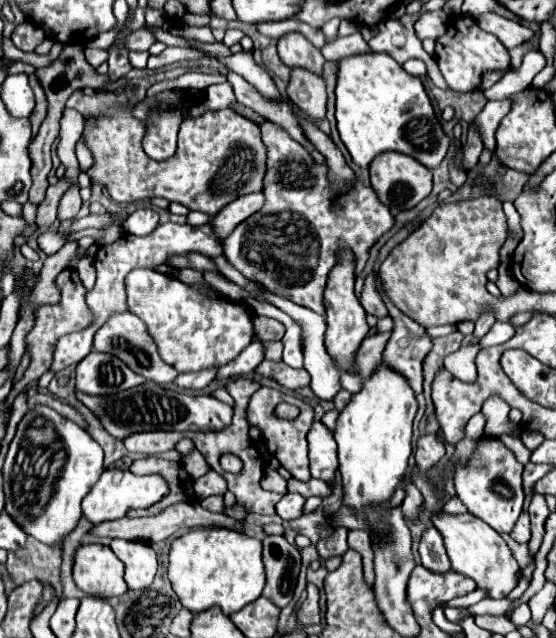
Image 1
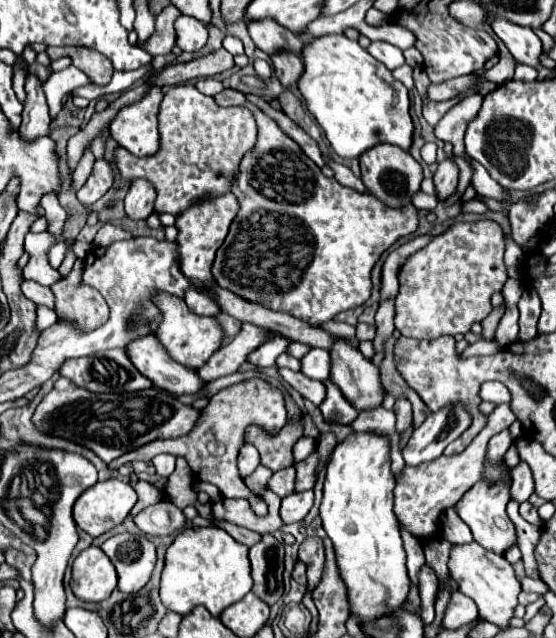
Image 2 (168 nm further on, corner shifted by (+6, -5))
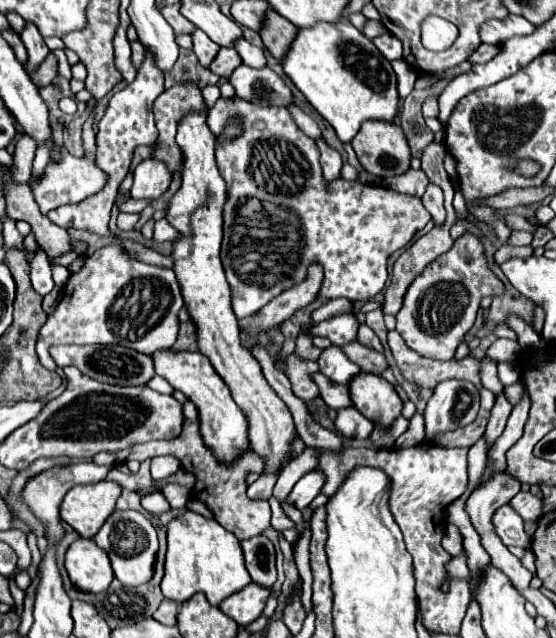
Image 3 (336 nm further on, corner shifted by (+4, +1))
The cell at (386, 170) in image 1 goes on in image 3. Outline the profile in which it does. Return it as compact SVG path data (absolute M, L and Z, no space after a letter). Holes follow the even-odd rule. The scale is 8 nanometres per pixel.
M366 121L352 147L360 165L378 179L392 179L410 169L410 145L396 123Z

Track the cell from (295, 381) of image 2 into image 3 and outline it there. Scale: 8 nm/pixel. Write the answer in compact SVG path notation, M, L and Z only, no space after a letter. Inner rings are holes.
M312 373L312 379L316 381L318 389L320 389L320 397L324 399L324 403L332 409L342 409L342 407L348 407L352 405L350 401L350 393L348 393L348 387L346 385L340 385L340 383L334 383L330 381L326 375L322 373Z

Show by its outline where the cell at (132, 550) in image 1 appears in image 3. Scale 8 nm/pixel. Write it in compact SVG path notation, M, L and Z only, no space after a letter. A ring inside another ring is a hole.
M114 511L102 529L94 537L96 545L104 549L112 561L114 575L122 585L136 587L142 583L148 583L154 573L154 561L156 561L156 551L158 551L158 539L156 539L156 529L152 523L138 511Z

